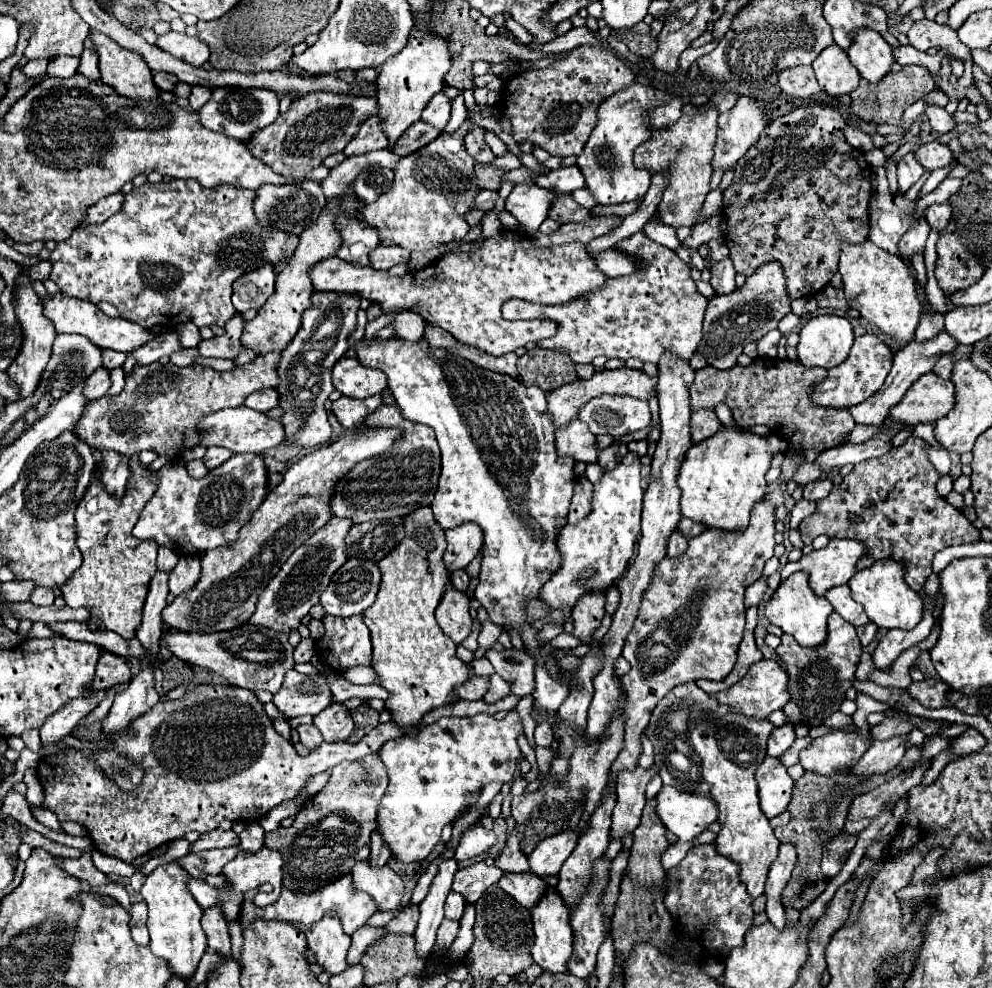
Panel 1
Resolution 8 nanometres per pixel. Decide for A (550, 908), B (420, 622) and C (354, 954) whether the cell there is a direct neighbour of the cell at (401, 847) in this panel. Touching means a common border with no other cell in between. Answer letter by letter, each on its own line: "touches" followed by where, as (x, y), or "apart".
A: apart
B: touches (412, 735)
C: apart

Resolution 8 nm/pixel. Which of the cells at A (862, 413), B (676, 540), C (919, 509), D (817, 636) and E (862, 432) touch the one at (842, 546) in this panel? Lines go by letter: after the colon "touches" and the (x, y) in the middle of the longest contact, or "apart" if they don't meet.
A: apart
B: apart
C: touches (854, 538)
D: touches (807, 581)
E: apart

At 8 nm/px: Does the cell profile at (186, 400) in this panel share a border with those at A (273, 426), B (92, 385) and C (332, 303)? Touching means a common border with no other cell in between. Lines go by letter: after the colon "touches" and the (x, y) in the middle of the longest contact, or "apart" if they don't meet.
A: touches (209, 414)
B: touches (97, 398)
C: touches (277, 370)

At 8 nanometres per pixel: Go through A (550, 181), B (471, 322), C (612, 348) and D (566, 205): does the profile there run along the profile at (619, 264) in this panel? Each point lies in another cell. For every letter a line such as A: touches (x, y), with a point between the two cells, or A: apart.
A: apart
B: touches (598, 267)
C: touches (631, 257)
D: apart

